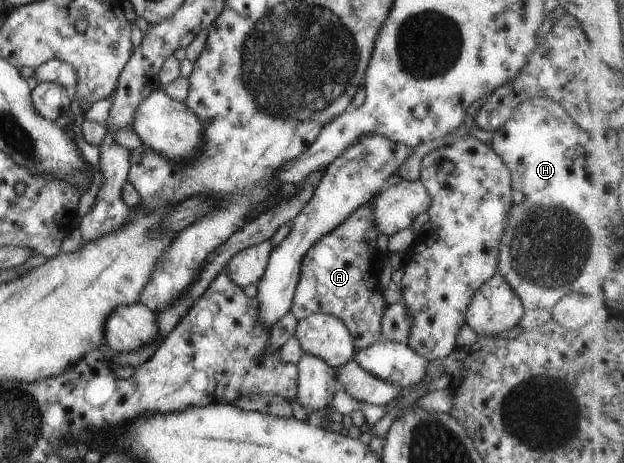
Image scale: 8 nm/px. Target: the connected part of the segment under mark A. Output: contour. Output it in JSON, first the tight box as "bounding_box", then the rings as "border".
{"bounding_box":[290,200,386,350],"border":[[[371,200],[355,207],[347,218],[318,238],[305,251],[295,285],[290,314],[297,320],[316,312],[327,313],[345,323],[352,336],[355,350],[381,340],[380,320],[386,306],[378,291],[381,256],[378,254],[370,206]]]}

